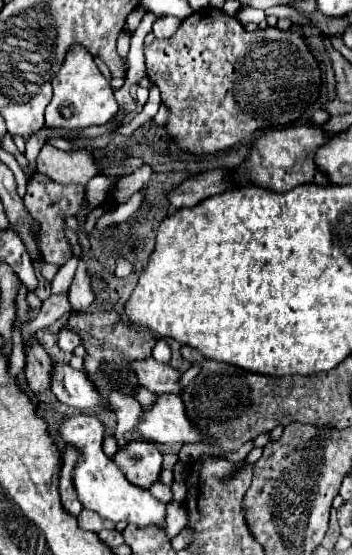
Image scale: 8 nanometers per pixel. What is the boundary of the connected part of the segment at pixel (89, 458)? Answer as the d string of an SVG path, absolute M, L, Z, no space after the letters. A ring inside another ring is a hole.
M86 415L68 417L60 425L60 433L66 443L72 443L82 451L82 459L78 461L78 465L74 469L72 481L78 491L78 499L86 509L92 509L98 515L102 515L104 519L110 519L114 523L126 521L126 523L134 523L138 527L150 527L150 525L164 527L166 505L160 503L158 499L154 499L148 489L132 485L124 477L124 473L112 463L112 459L104 455L104 451L102 451L104 427L96 417L86 417Z

